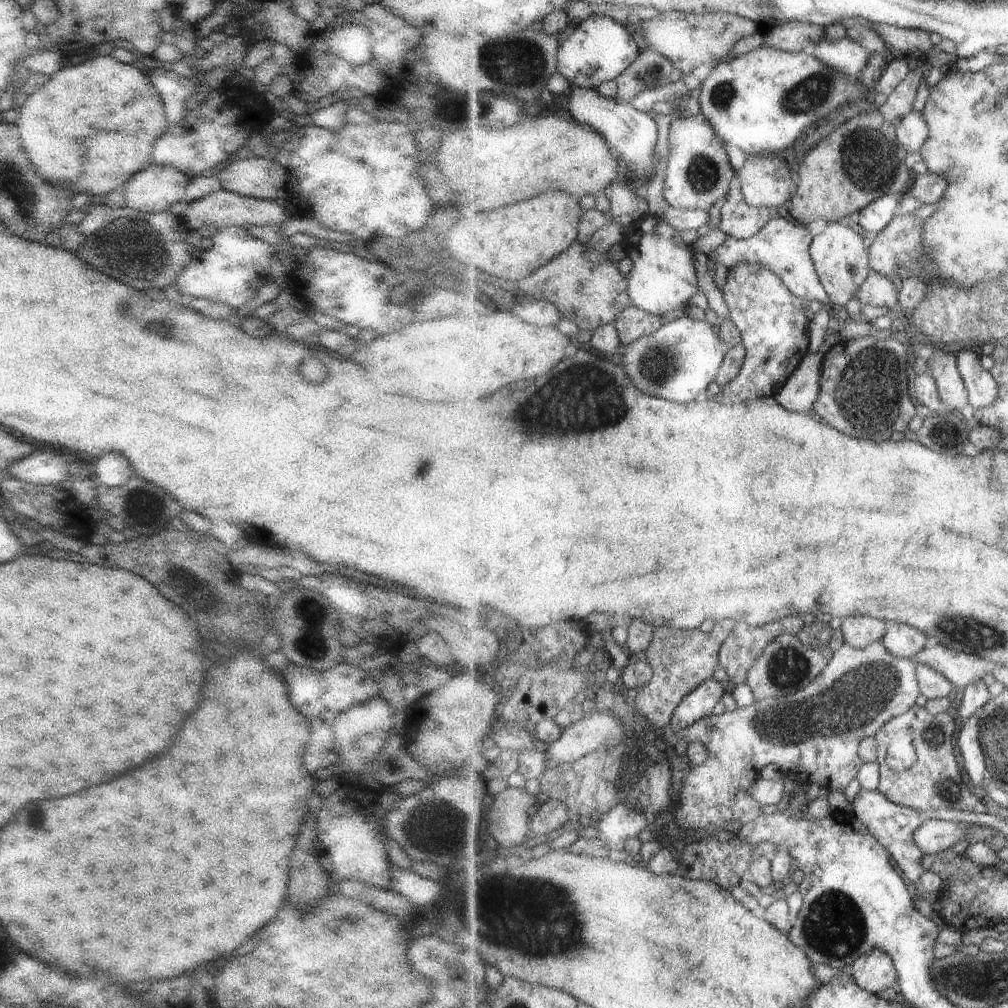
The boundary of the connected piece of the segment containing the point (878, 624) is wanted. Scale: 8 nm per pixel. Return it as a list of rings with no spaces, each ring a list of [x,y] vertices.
[[[849,616],[840,627],[844,634],[844,643],[852,648],[866,648],[886,634],[885,622],[867,616]]]

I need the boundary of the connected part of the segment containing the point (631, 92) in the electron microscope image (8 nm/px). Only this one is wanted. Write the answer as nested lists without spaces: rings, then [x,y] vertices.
[[[642,50],[637,60],[616,79],[616,102],[630,103],[641,90],[654,88],[657,80],[663,80],[666,70],[673,67],[673,62],[661,52]]]

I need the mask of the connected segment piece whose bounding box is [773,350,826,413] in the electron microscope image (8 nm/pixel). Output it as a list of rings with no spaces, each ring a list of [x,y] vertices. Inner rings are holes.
[[[809,352],[783,389],[773,397],[788,410],[807,413],[813,409],[821,394],[821,372],[826,353]]]

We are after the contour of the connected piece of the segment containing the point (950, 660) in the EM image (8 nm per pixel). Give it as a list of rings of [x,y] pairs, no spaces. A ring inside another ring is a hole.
[[[938,641],[933,646],[922,649],[913,661],[918,666],[931,666],[931,669],[943,674],[955,687],[961,688],[983,680],[993,668],[993,663],[981,656],[954,650]]]

